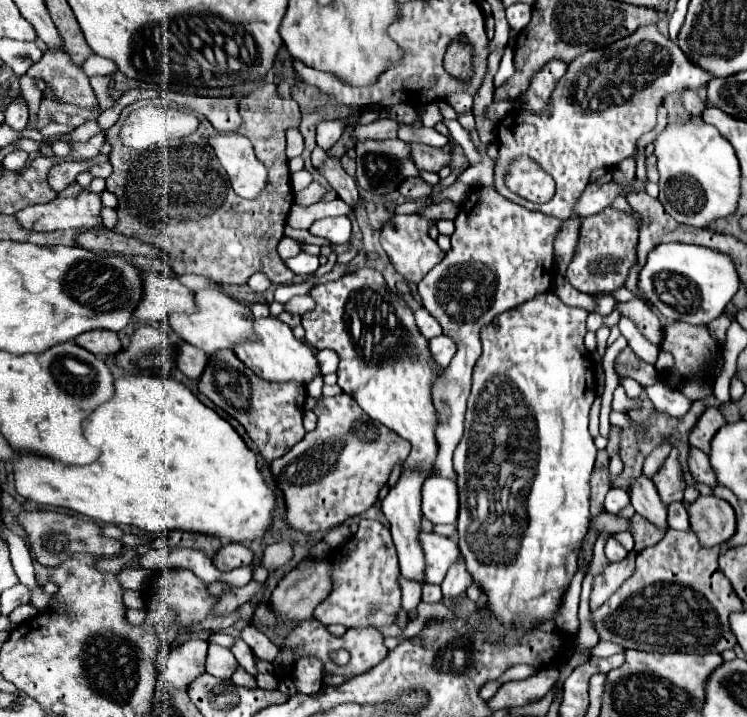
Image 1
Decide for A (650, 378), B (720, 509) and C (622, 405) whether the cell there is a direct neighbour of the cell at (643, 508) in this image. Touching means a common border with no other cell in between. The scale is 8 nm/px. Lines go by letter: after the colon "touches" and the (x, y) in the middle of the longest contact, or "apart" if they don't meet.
A: apart
B: apart
C: apart

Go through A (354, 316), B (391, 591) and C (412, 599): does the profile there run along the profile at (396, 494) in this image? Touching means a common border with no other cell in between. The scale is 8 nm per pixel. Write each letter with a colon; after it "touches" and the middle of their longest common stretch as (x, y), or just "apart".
A: touches (417, 470)
B: touches (395, 551)
C: touches (411, 580)

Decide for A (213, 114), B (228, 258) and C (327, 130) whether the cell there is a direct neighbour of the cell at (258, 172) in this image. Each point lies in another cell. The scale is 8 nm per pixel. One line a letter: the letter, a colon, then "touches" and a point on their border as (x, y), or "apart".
A: touches (227, 132)
B: touches (260, 161)
C: apart

